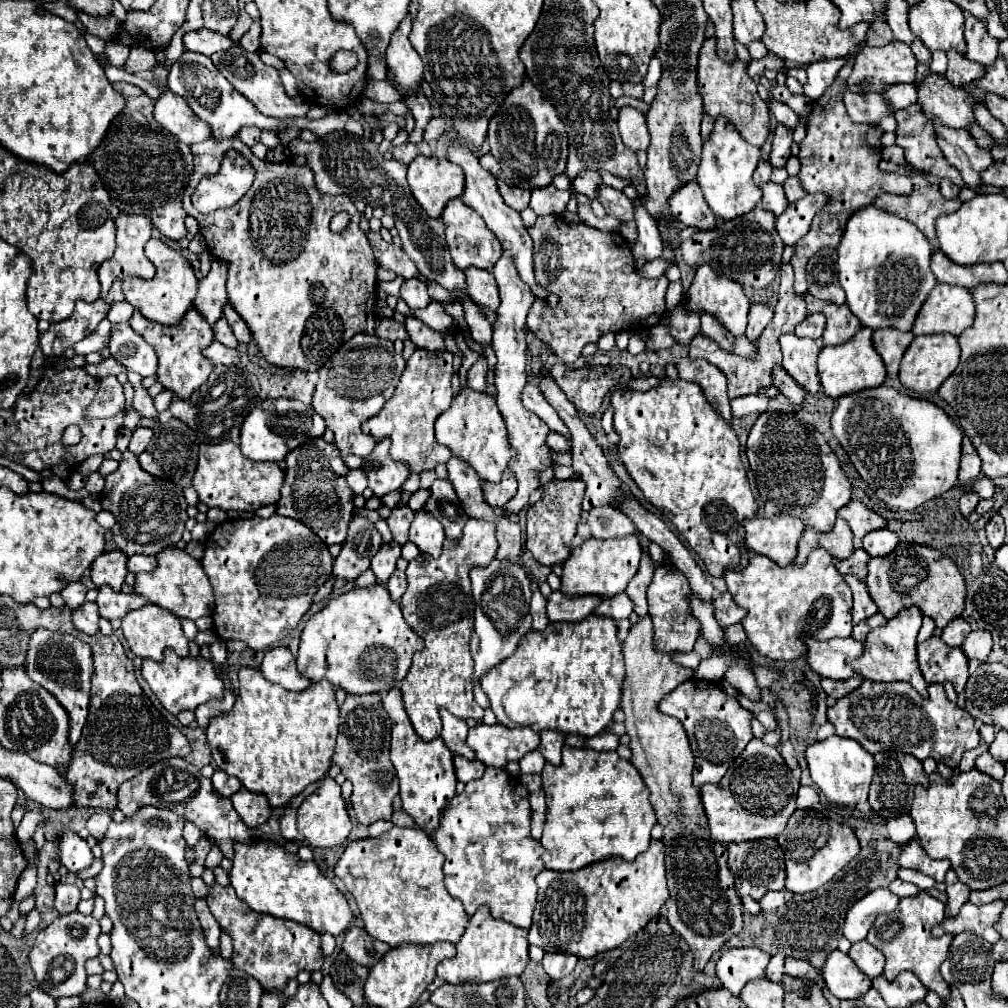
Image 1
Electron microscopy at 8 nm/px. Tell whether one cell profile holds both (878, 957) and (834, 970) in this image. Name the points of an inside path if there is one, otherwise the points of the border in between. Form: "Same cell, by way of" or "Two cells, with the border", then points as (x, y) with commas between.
Two cells, with the border (848, 953), (848, 956), (854, 960), (860, 972), (863, 972), (868, 978), (872, 979)

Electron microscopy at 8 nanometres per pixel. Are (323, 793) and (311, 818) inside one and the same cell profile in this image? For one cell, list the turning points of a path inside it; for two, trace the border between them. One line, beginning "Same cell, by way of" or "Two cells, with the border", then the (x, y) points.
Same cell, by way of (321, 801)

